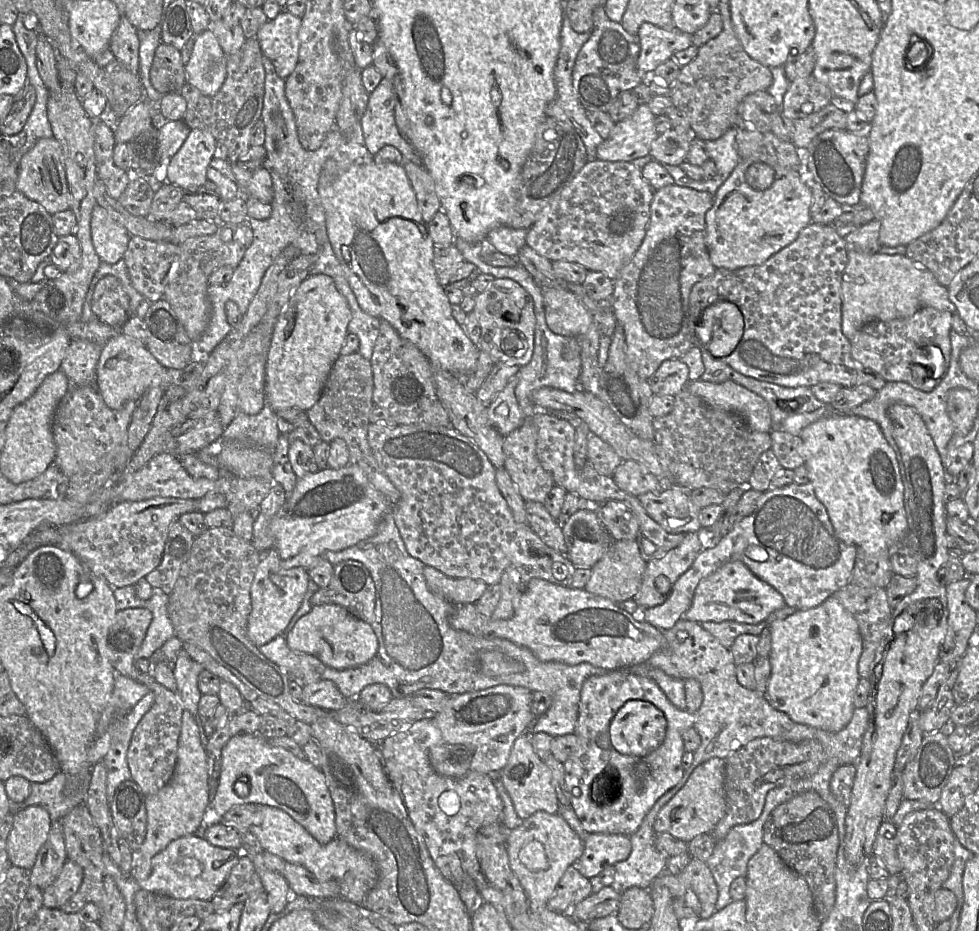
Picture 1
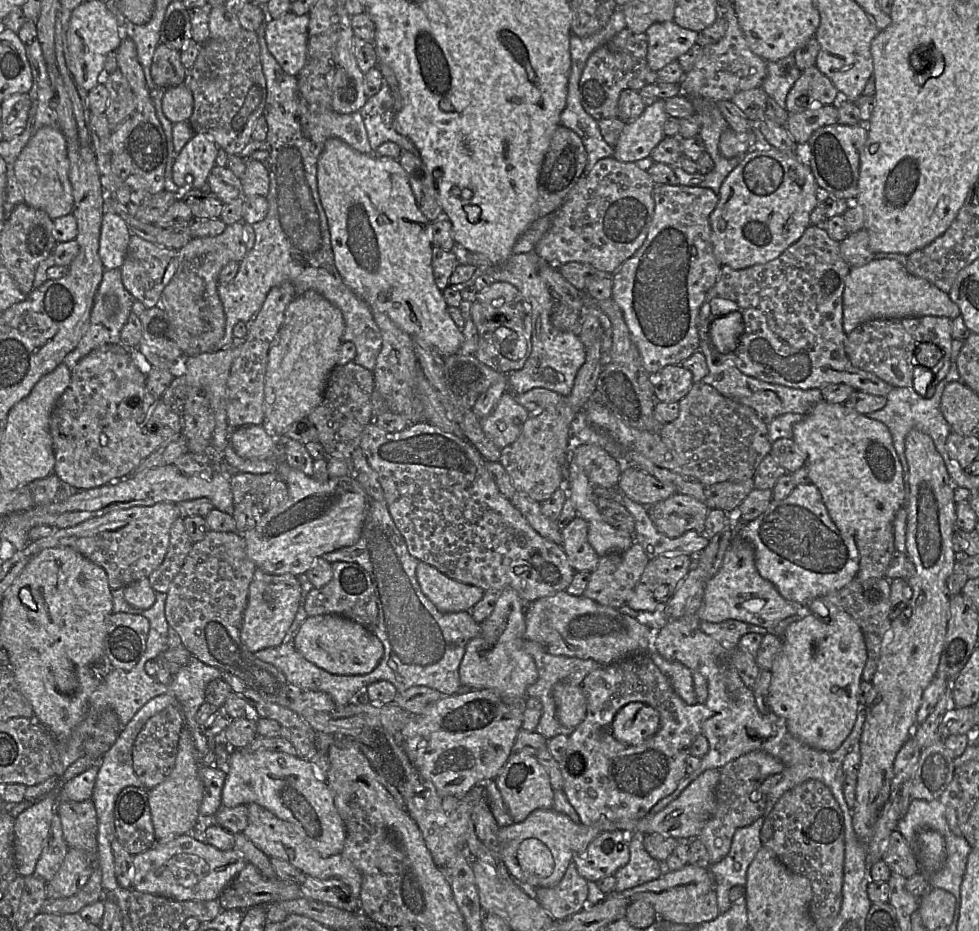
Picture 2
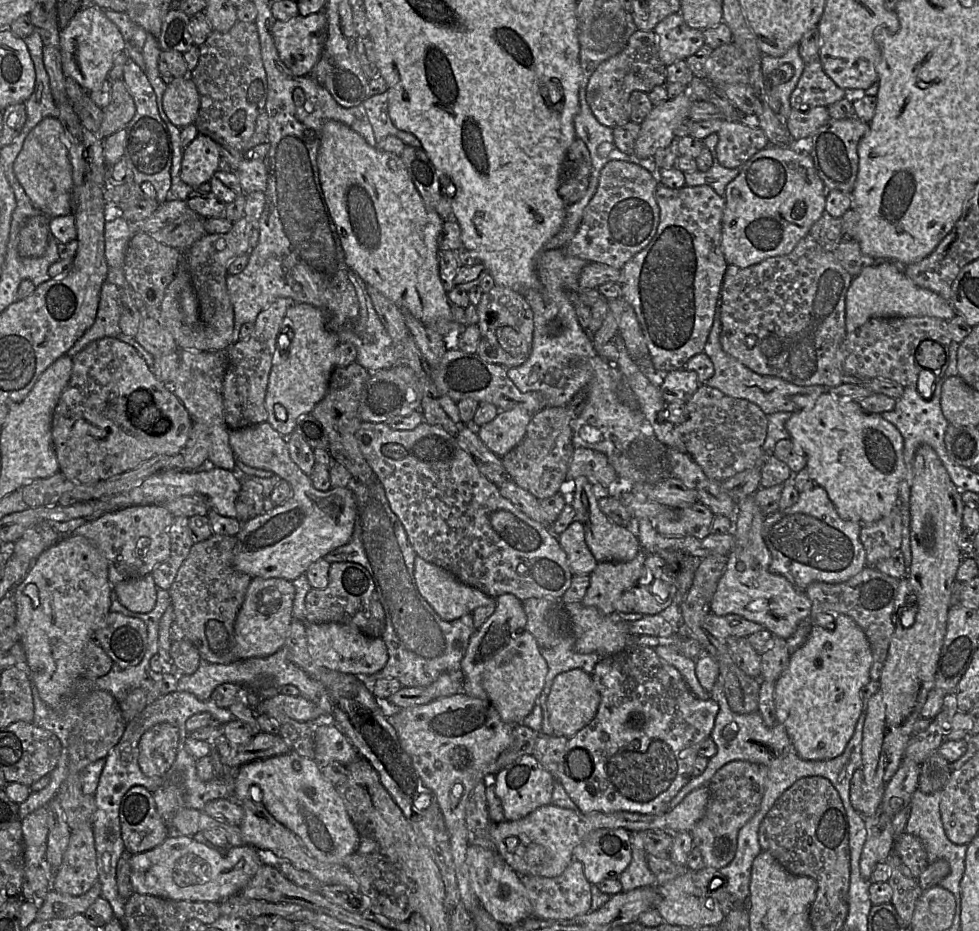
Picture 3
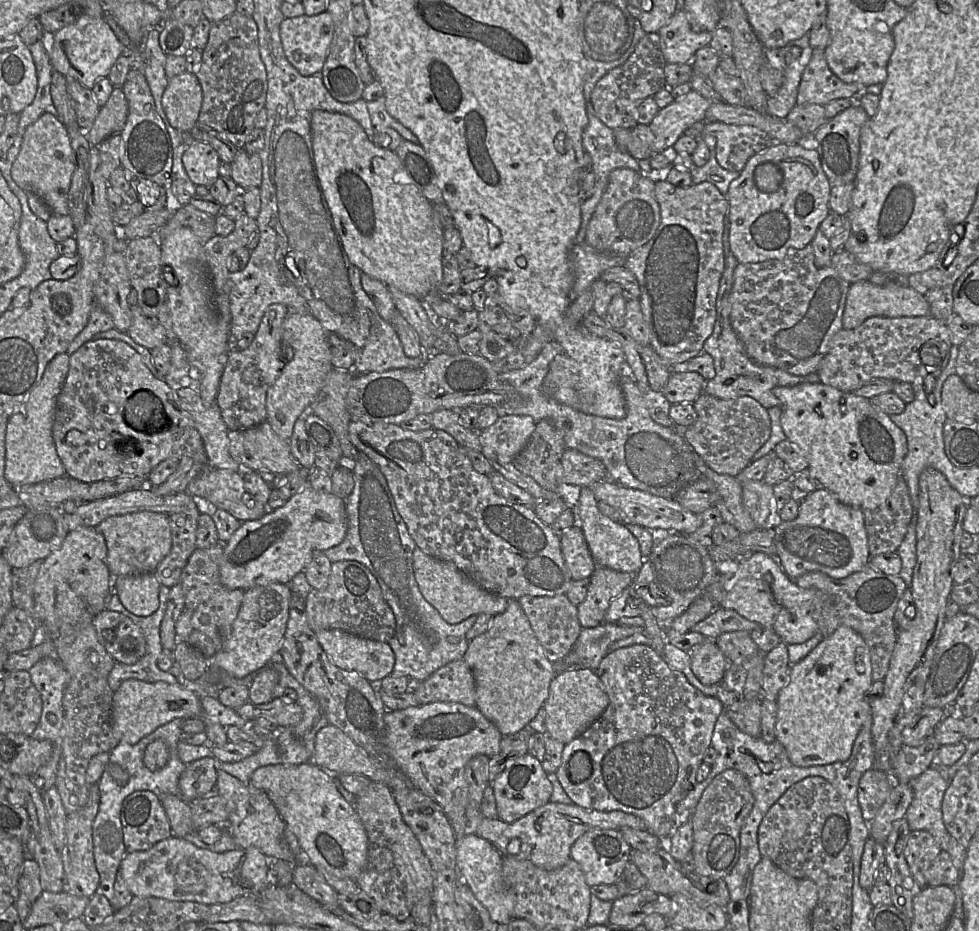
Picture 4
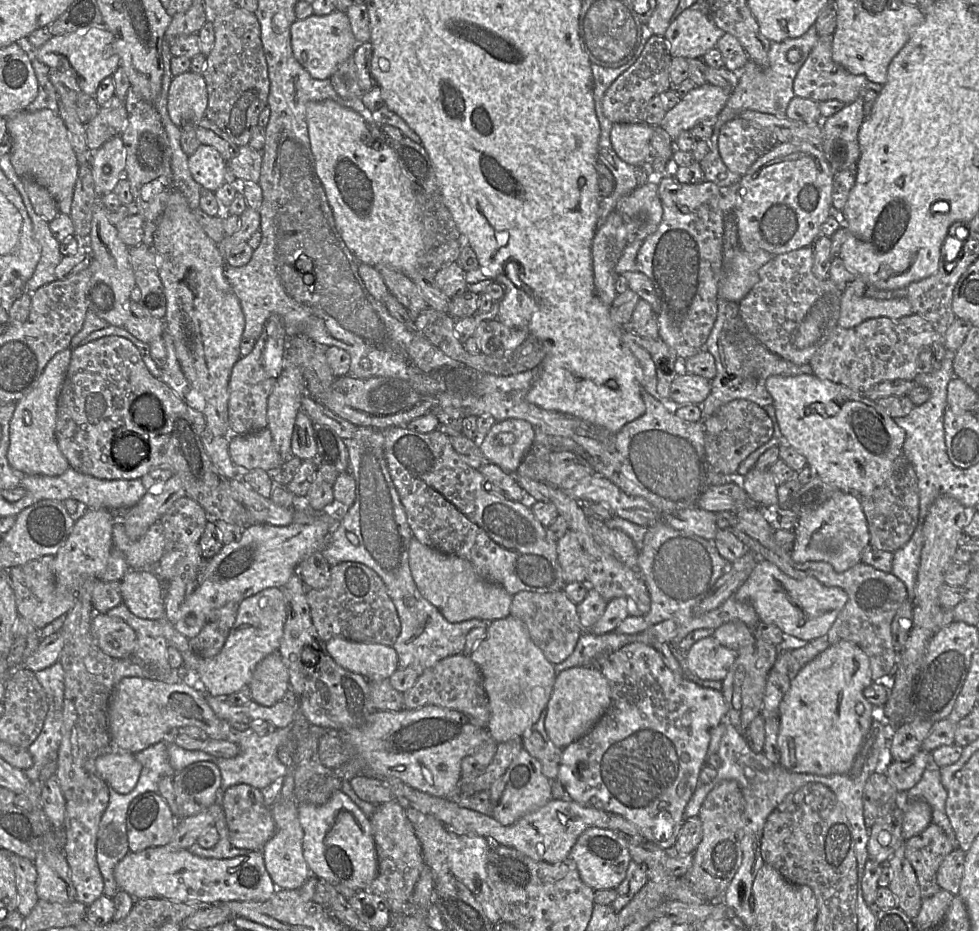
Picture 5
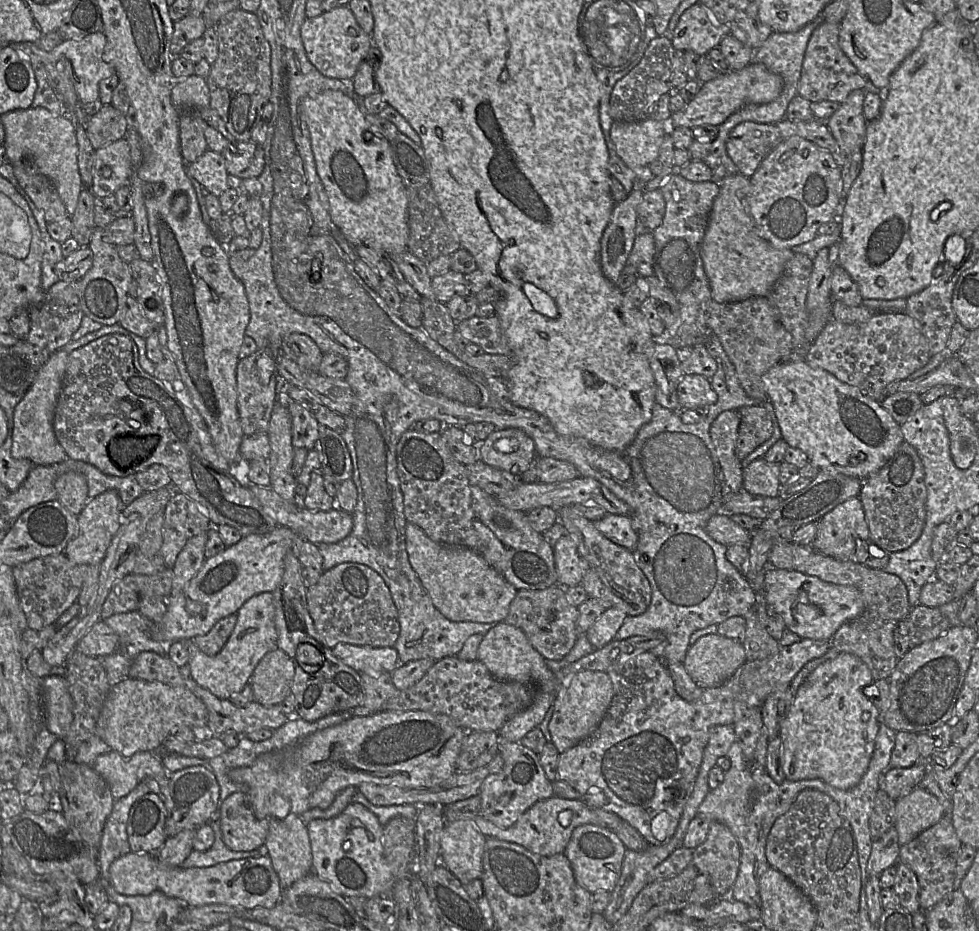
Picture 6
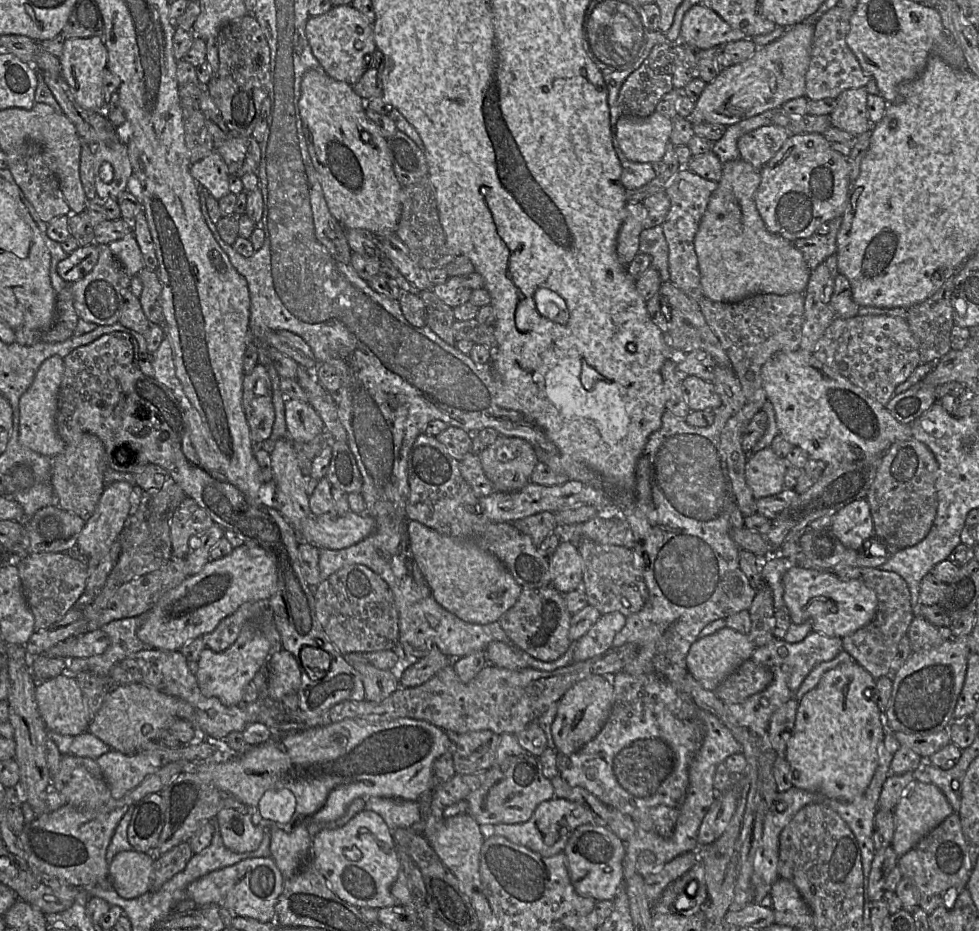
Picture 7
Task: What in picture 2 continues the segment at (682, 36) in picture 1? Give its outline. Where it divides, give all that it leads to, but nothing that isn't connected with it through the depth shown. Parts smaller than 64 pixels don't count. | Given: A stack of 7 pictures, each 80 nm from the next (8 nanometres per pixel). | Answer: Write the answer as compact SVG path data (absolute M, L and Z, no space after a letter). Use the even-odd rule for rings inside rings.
M674 21L654 23L646 30L648 38L647 64L659 71L697 44L698 33L677 25Z

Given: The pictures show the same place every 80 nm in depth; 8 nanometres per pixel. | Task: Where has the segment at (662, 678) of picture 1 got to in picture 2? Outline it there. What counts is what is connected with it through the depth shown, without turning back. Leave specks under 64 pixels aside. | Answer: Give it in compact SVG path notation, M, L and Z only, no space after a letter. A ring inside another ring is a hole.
M655 651L647 652L654 664L667 676L675 692L688 705L697 703L692 671L676 660L667 660Z

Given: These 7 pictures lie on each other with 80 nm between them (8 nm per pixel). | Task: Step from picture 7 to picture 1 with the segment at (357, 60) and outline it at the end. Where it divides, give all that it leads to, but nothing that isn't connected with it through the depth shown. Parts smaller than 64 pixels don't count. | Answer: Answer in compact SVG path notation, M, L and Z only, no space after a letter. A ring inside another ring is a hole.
M283 8L274 19L268 19L255 36L262 54L272 62L282 79L294 71L298 62L300 26L301 18Z

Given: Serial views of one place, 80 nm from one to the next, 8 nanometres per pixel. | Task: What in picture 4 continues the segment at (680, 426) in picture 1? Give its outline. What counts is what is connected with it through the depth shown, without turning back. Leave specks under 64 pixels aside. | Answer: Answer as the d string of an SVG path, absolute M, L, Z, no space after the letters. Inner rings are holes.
M705 392L693 402L693 406L697 419L683 429L685 440L714 472L738 476L771 435L771 421L767 410L748 396L719 399Z

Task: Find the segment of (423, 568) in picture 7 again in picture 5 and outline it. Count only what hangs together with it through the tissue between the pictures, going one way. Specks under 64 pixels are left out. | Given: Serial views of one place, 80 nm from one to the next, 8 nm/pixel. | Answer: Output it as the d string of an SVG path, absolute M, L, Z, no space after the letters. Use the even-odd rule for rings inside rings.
M414 536L409 544L408 558L413 580L421 595L434 605L448 622L459 623L473 618L491 622L510 615L513 596L502 586L482 578L468 560L432 549Z

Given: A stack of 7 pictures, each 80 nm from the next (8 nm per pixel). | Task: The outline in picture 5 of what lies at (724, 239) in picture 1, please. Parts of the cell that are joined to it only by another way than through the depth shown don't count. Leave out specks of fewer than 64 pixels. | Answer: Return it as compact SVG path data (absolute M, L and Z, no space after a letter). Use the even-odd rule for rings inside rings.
M807 142L778 143L758 158L738 182L740 188L737 193L735 214L741 247L748 252L760 248L772 255L781 255L812 246L820 236L820 226L831 214L839 215L832 206L834 175L824 153Z

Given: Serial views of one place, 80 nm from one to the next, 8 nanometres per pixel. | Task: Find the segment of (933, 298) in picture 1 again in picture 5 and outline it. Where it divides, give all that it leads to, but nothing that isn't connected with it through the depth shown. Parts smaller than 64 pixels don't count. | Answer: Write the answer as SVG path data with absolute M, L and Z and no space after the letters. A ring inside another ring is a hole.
M845 290L841 298L838 325L848 329L871 318L897 319L913 313L907 297L875 299L865 295L856 296L851 290Z

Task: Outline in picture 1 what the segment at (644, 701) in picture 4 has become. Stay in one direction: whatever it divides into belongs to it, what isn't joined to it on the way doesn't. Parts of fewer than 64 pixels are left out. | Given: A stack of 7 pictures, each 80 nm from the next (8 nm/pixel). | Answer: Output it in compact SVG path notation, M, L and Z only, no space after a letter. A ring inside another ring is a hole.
M626 669L607 671L603 675L587 678L581 688L579 715L574 734L578 744L576 751L563 763L566 789L572 806L582 829L588 834L621 834L630 836L637 831L647 813L655 802L672 789L682 779L684 769L682 756L686 751L682 735L692 728L695 713L679 709L673 705L651 678L640 676ZM628 700L646 700L655 705L664 714L667 721L666 734L661 745L642 757L626 756L617 752L610 742L609 725L616 712Z

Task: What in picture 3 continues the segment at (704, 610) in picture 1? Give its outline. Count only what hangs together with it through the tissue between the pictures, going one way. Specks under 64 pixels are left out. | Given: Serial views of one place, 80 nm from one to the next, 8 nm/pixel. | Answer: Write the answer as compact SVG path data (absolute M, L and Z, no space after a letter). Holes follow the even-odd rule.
M754 494L740 501L736 520L732 520L735 546L727 556L725 571L710 603L710 612L718 616L738 614L786 640L801 622L809 618L812 604L805 590L796 588L787 578L769 570L771 553L761 534L765 517Z

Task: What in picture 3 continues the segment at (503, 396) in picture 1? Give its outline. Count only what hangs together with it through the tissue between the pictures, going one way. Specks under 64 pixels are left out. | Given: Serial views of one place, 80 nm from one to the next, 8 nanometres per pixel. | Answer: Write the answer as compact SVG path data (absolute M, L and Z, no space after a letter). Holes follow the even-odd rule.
M521 408L499 411L491 422L476 428L477 433L487 448L502 458L523 440L531 417Z

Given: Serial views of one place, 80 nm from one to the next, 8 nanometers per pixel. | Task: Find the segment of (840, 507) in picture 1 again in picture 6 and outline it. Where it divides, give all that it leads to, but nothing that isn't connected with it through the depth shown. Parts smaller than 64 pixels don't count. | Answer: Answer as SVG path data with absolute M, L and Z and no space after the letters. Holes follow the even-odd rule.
M806 361L783 362L771 367L762 377L768 400L773 404L782 440L789 447L805 453L809 462L821 472L840 473L867 479L894 455L904 442L900 425L879 402L838 380L831 373L813 368Z

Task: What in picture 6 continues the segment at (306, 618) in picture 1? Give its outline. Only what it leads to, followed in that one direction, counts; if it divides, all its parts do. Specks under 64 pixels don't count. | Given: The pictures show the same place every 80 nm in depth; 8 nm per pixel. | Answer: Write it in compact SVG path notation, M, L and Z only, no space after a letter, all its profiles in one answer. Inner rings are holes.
M338 643L333 654L359 673L392 673L398 667L398 653L393 647L358 646Z

